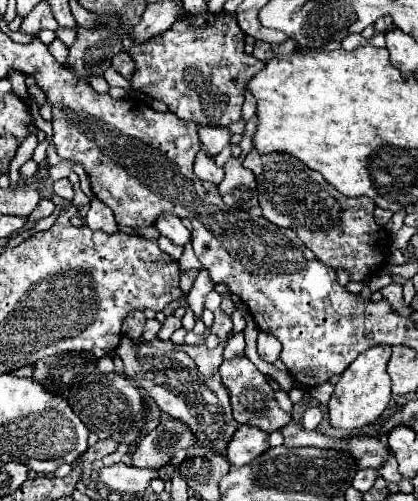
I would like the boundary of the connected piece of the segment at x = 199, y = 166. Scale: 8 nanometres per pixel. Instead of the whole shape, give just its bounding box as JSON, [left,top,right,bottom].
[195,149,223,185]

